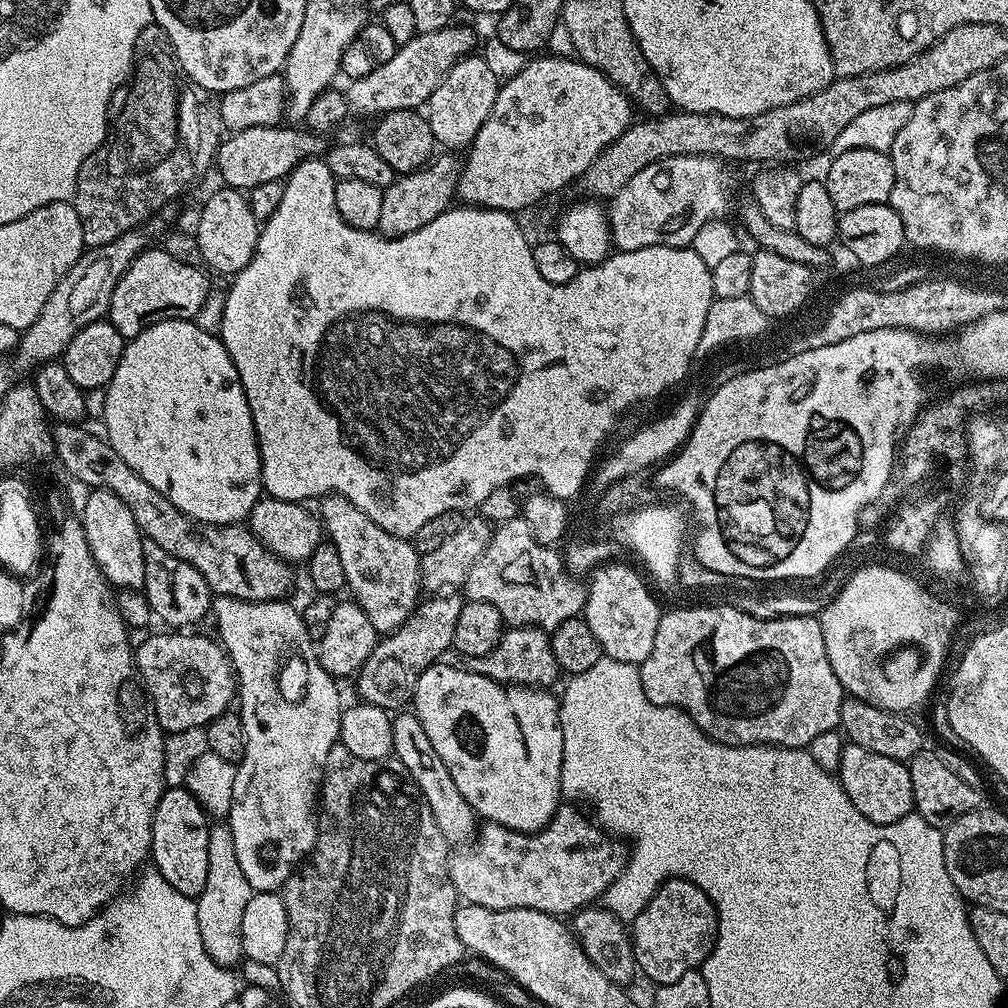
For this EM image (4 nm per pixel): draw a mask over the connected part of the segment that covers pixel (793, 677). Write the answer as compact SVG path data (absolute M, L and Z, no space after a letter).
M704 602L696 607L700 608L676 608L661 615L654 650L638 665L642 690L650 702L682 709L710 739L735 748L772 744L807 749L818 734L839 729L846 693L826 658L826 642L822 642L822 626L816 616L763 620L730 605L716 608Z

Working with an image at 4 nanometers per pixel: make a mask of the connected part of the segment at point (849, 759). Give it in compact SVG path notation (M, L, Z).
M845 743L838 779L846 798L854 802L854 810L875 824L899 824L913 811L914 790L910 786L910 770L903 760L874 754L866 746Z

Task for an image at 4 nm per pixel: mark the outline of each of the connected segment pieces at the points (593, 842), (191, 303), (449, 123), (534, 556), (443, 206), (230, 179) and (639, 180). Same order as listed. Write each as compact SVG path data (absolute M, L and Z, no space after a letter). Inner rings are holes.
M568 807L572 808L557 808L554 818L541 832L515 832L501 824L485 823L476 839L461 847L457 851L460 853L449 859L450 880L454 882L457 897L463 903L486 906L490 910L529 908L561 918L595 905L603 897L604 891L622 874L624 865L628 863L629 849L625 841L605 832L587 815L584 817L576 809L579 807Z
M145 247L134 258L134 262L130 262L118 286L114 286L107 319L116 327L118 334L126 338L142 334L150 325L161 324L167 320L195 321L210 290L210 283L208 284L202 273L200 268L186 266L186 262L170 258L170 254L166 254L163 247Z
M480 54L464 56L448 71L446 78L442 78L434 94L430 94L426 115L430 122L430 130L434 130L434 138L441 149L467 149L478 130L482 130L482 122L490 118L494 102L500 93L501 81L496 80L495 70L487 63L491 64Z
M517 518L493 531L482 558L470 566L462 592L467 599L490 602L502 614L505 625L540 628L551 634L562 622L583 613L586 584L569 572L563 555L555 547L538 543L530 534L528 523Z
M436 154L427 165L416 172L397 175L391 186L384 189L382 214L378 217L378 232L381 236L405 236L422 230L434 218L438 218L453 207L457 199L456 187L460 181L461 161L452 154ZM444 155L444 156L440 156Z
M259 124L250 130L233 132L216 152L216 168L225 185L237 190L250 190L262 182L284 180L302 161L316 158L325 151L325 137L300 126L269 126Z
M675 156L638 170L607 205L613 245L621 252L650 246L689 247L702 226L728 216L728 180L724 168L725 161L718 156Z

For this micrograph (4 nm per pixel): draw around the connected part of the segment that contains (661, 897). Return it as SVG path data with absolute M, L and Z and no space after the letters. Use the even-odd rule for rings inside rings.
M673 876L652 895L650 902L642 910L642 914L638 914L638 918L631 921L630 939L636 966L642 976L653 980L653 985L656 986L678 982L682 974L697 971L711 954L716 941L716 908L710 902L710 898L706 898L706 894L702 894L702 890L694 886L694 882L686 882L682 878Z

